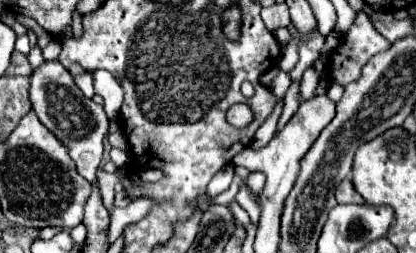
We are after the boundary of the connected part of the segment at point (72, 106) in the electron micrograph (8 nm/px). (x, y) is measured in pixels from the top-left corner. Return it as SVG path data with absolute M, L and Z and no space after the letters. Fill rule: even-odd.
M46 61L32 73L30 101L40 123L50 129L68 149L68 155L76 163L78 173L90 183L96 181L96 169L102 161L102 141L108 135L108 117L104 107L96 105L92 99L86 99L74 85L70 73L58 61Z

